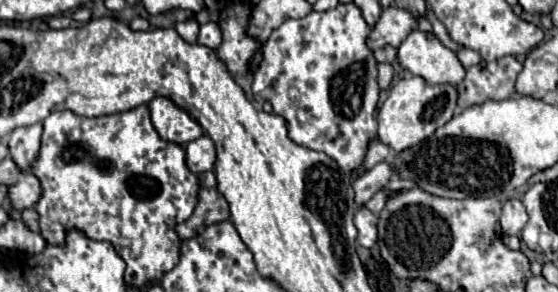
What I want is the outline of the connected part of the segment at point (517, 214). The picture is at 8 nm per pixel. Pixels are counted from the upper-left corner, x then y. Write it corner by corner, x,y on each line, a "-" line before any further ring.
510,199
502,205
502,215
500,215
500,225
502,231
508,235
520,235
528,221
528,213
524,205
518,199

